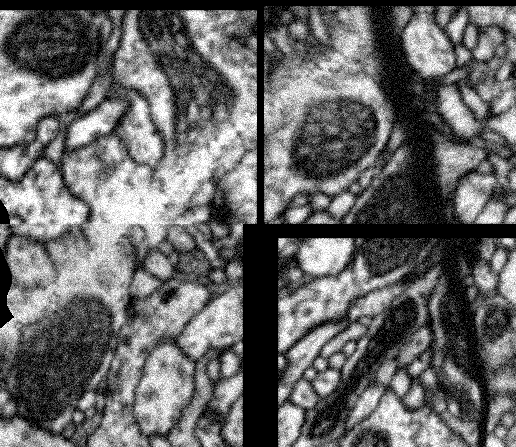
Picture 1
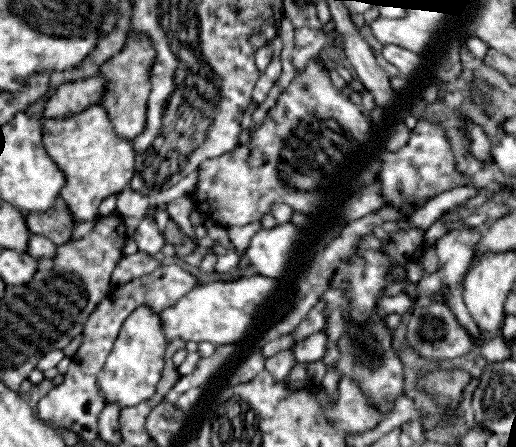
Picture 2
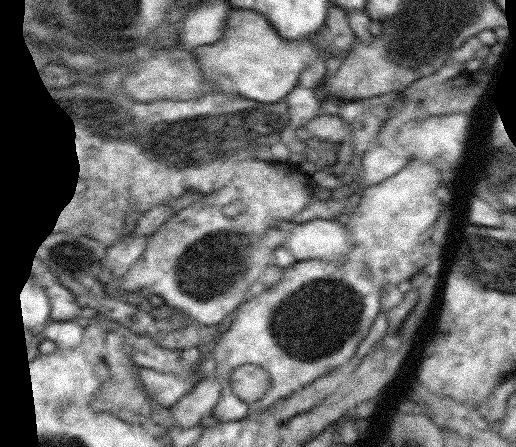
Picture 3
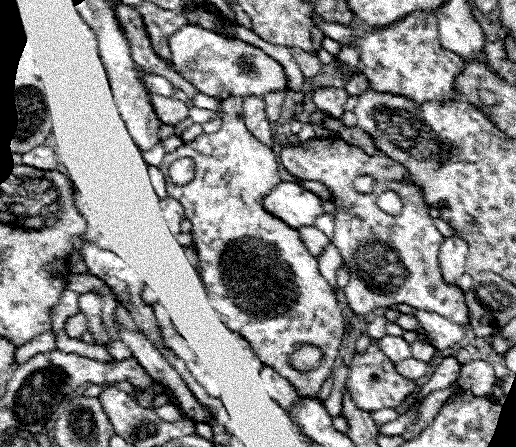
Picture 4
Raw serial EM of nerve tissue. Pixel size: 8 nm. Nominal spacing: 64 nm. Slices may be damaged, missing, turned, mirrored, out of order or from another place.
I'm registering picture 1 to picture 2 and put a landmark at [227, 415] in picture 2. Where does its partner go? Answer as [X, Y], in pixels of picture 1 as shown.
[364, 439]

